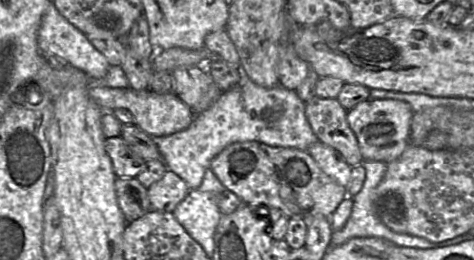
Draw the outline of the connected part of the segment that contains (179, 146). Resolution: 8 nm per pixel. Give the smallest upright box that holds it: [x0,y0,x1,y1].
[153,67,319,190]

